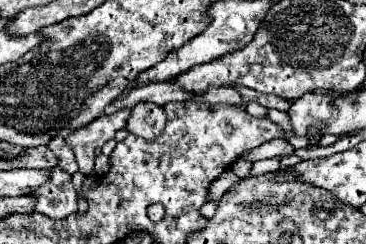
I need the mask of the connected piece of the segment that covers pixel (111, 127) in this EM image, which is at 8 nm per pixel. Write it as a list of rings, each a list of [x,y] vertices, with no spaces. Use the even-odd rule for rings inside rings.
[[[124,108],[110,116],[100,116],[100,118],[92,120],[88,126],[82,126],[76,132],[72,132],[70,136],[66,136],[66,144],[74,150],[76,162],[84,176],[88,176],[94,168],[94,158],[96,158],[94,150],[102,148],[104,142],[112,140],[118,130],[126,128],[128,116],[130,116],[130,110]]]

